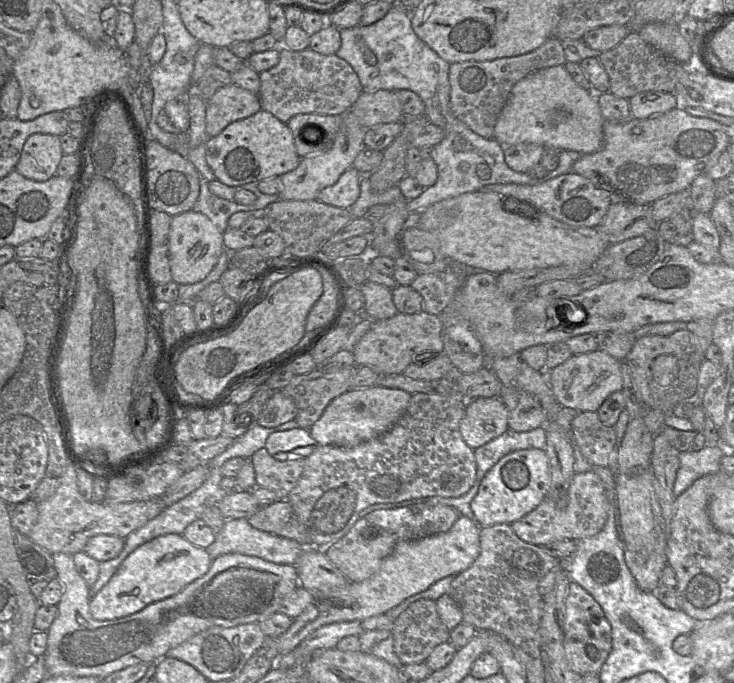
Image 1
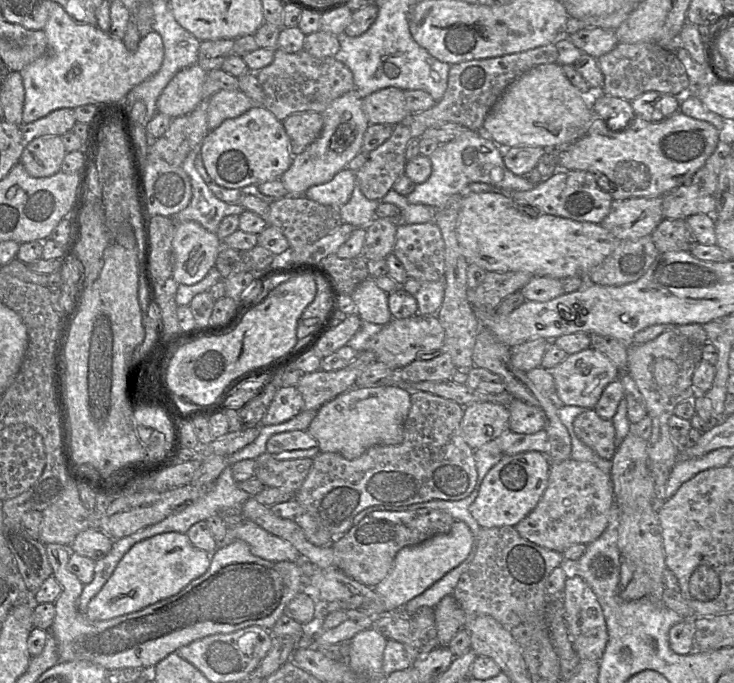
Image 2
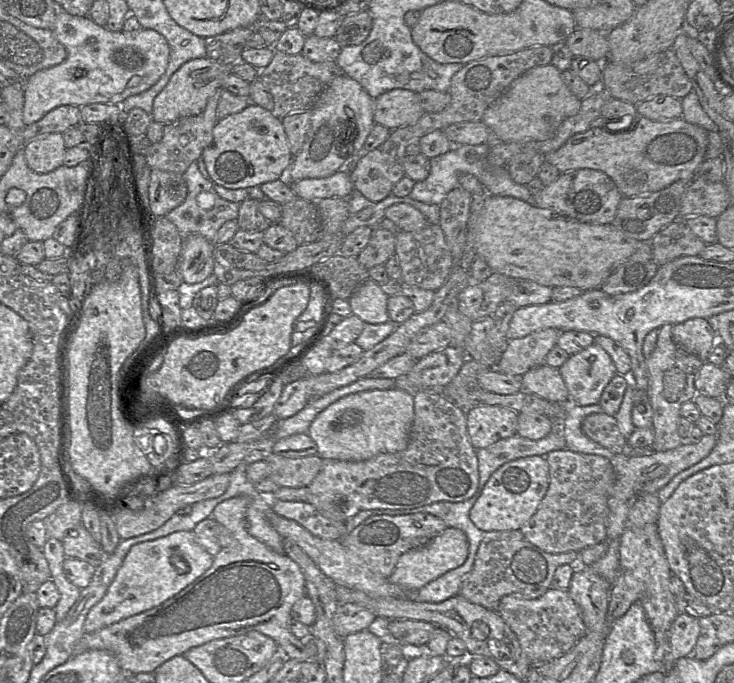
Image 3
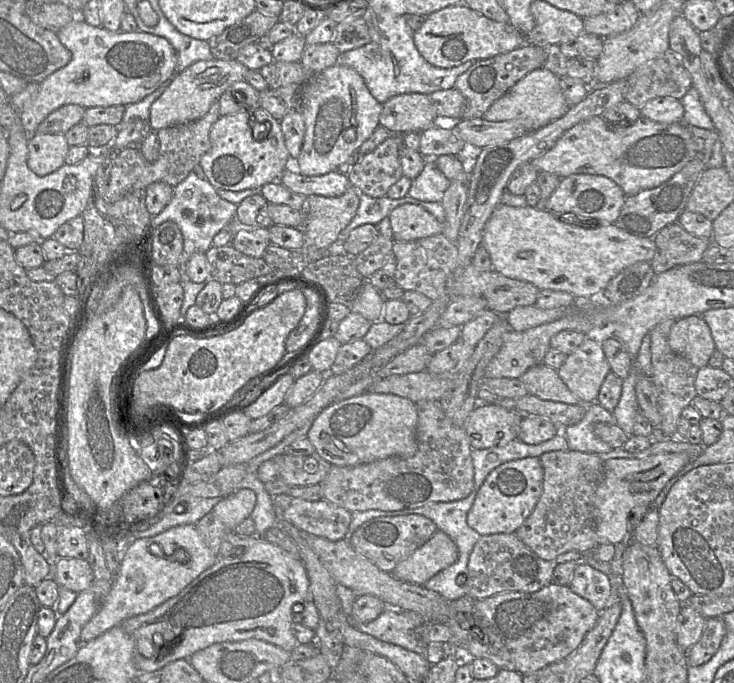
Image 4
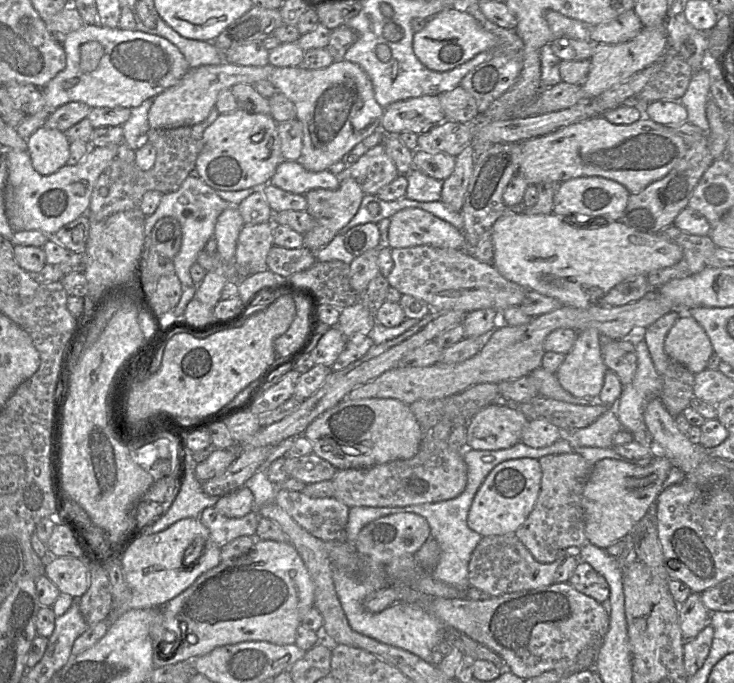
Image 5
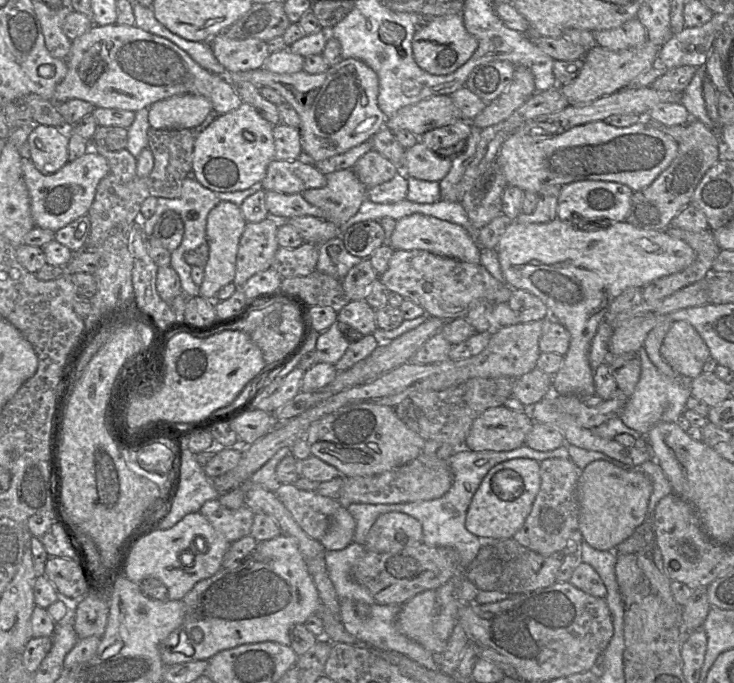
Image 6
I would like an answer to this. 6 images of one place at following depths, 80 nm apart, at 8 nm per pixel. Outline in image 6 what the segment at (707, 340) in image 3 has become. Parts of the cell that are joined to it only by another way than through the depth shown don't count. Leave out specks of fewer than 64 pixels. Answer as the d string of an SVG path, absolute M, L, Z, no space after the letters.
M685 320L672 323L663 339L660 352L675 371L690 379L703 372L704 363L711 357L701 335Z

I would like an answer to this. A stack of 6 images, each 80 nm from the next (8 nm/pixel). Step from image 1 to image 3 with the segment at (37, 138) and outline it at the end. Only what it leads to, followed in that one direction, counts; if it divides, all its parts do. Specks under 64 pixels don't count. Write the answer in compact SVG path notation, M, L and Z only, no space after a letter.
M49 133L28 142L24 156L32 171L47 174L63 165L66 150L63 134Z

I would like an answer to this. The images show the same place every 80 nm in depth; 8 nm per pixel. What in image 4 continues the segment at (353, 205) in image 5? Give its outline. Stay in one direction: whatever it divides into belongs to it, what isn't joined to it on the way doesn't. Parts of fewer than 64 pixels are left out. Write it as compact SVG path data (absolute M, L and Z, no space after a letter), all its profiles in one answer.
M353 186L340 196L308 196L303 224L308 250L326 250L335 242L355 216L359 203L359 192Z

